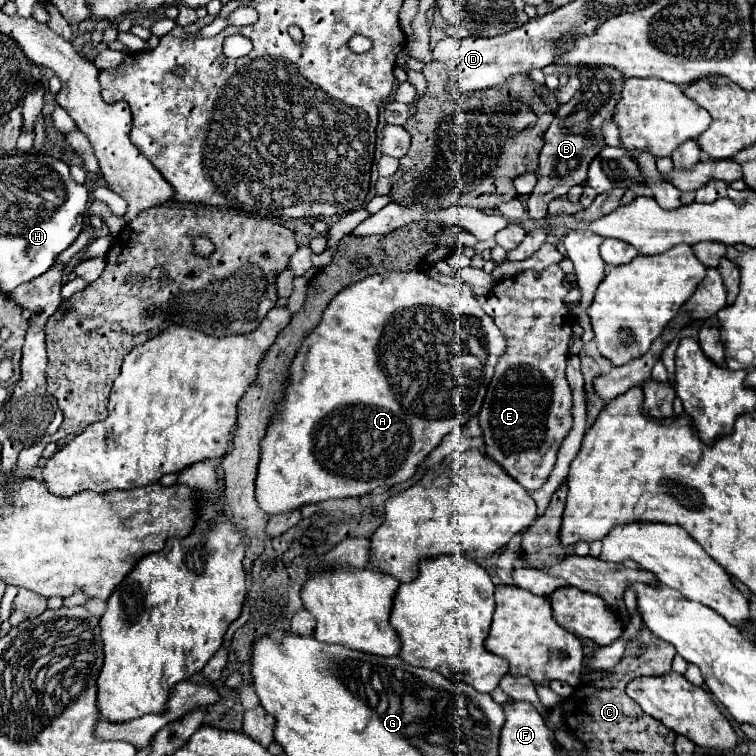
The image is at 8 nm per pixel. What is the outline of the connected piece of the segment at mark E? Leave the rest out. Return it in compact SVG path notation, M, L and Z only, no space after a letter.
M548 266L540 272L524 270L498 282L482 306L506 338L506 350L496 364L480 410L486 454L528 492L538 490L548 480L558 448L572 428L572 392L566 380L572 316L564 304L568 290L562 278L560 266Z

